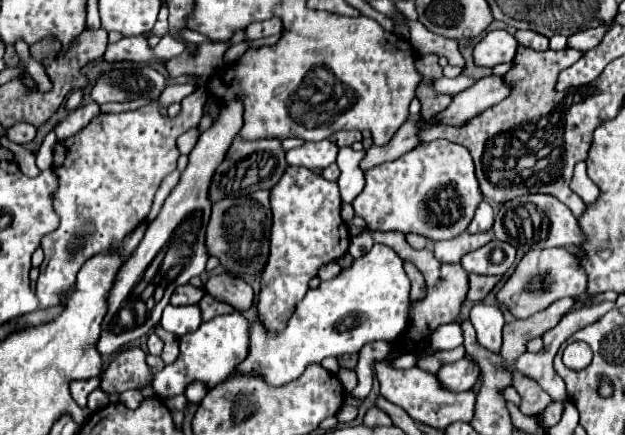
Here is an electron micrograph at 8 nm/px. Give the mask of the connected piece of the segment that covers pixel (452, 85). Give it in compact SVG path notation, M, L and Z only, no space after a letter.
M459 75L455 79L447 79L447 77L441 77L439 83L435 83L435 87L439 89L439 93L445 93L445 95L455 95L467 87L471 87L475 83L475 79L471 77L465 77L465 75Z

